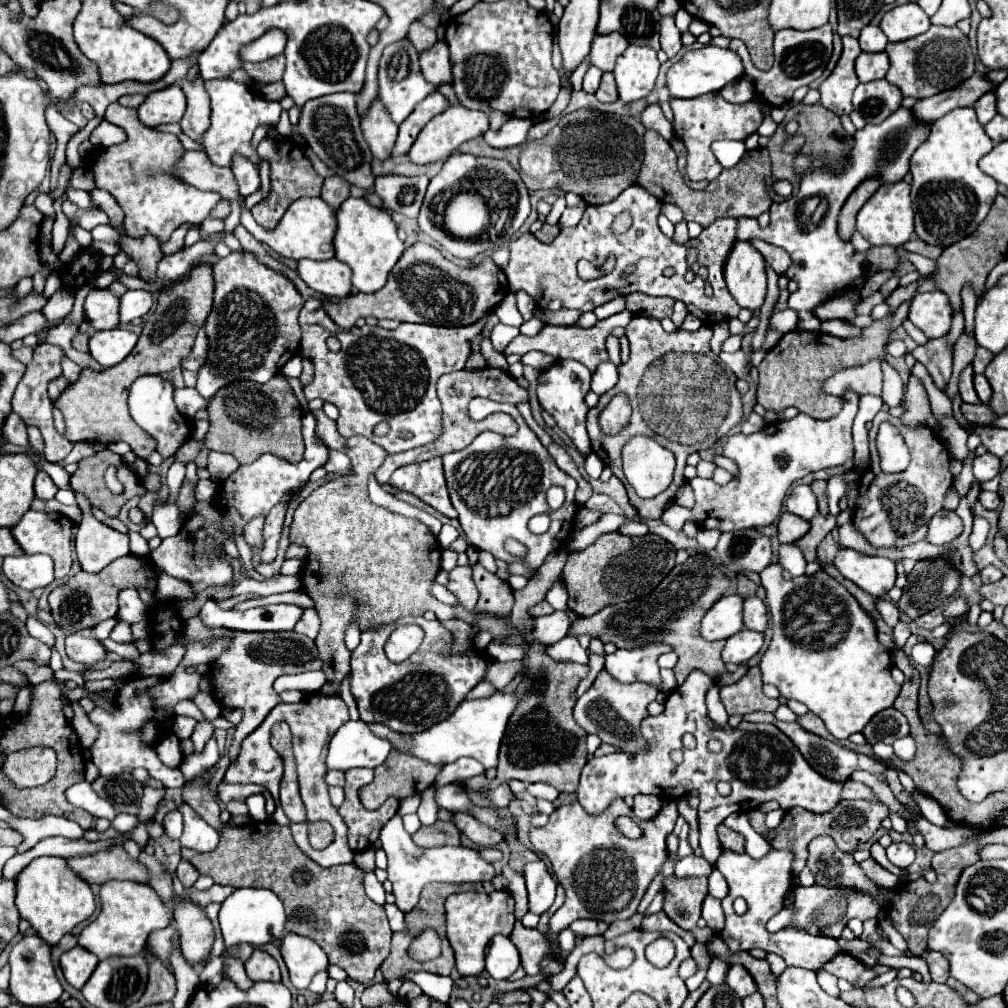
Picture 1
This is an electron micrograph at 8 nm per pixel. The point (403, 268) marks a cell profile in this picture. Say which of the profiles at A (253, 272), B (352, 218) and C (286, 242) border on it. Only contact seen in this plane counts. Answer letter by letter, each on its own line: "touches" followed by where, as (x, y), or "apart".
A: touches (275, 271)
B: touches (387, 279)
C: touches (255, 237)

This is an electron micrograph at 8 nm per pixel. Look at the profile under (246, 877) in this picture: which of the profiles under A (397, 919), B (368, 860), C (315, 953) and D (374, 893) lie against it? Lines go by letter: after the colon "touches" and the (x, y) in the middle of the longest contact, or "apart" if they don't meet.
A: touches (387, 919)
B: touches (358, 866)
C: touches (314, 941)
D: touches (366, 892)

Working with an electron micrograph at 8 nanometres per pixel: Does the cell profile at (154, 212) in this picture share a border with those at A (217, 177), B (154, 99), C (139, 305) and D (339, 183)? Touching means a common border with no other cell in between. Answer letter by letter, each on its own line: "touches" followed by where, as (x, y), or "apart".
A: touches (189, 183)
B: touches (141, 121)
C: apart
D: apart

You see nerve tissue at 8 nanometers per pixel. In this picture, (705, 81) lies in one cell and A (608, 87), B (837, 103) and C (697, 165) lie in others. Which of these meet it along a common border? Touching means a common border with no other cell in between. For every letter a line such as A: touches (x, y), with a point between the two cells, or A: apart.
A: apart
B: apart
C: touches (694, 97)

